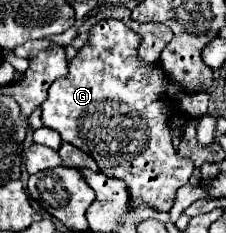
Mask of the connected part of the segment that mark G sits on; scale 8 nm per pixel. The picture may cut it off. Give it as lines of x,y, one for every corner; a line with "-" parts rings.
104,19
92,27
90,41
70,61
68,75
56,79
50,85
48,99
44,101
42,123
48,129
58,131
62,141
72,143
74,147
92,155
104,175
124,181
130,195
130,209
148,205
156,211
170,211
174,195
182,185
188,183
194,171
194,163
192,159
180,157
172,145
164,103
160,101
160,97
166,93
166,75
158,67
146,67
146,63
136,57
138,45
140,35
130,31
122,21

